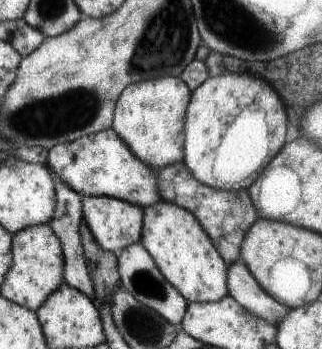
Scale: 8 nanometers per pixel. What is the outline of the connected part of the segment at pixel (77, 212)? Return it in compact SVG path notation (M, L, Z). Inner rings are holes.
M53 172L56 179L56 209L54 217L48 224L54 230L55 235L60 238L64 256L64 282L70 287L81 291L85 296L95 300L95 291L93 281L91 280L83 253L82 238L80 235L79 225L83 219L83 197L79 196L75 191L70 189L64 182L58 179L58 176Z

